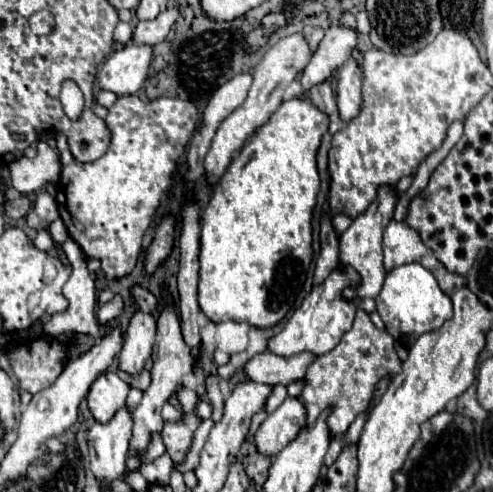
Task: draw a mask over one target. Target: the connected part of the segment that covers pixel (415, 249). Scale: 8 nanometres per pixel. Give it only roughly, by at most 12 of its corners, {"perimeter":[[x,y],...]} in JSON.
{"perimeter":[[408,223],[384,229],[384,269],[420,263],[450,295],[466,277],[450,273]]}

